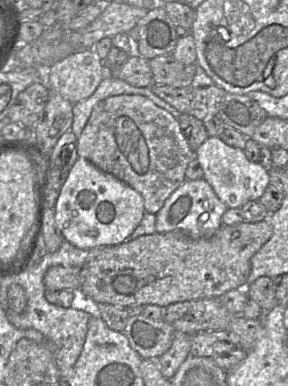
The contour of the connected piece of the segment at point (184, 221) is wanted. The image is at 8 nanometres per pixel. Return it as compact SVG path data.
M185 180L156 213L156 232L182 231L192 238L210 237L221 227L227 209L206 180Z

